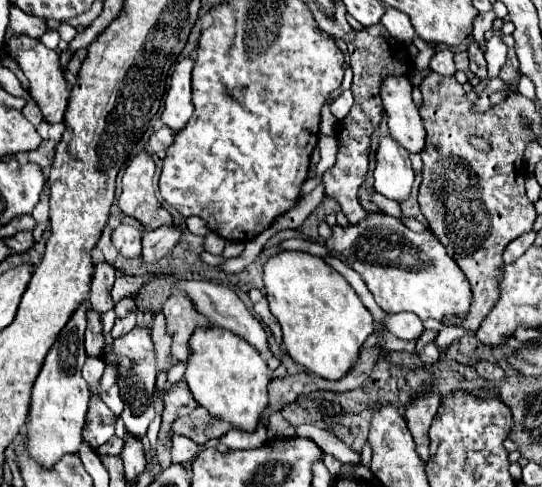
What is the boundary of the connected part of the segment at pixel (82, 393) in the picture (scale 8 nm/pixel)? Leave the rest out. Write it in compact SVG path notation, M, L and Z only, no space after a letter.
M84 301L66 327L60 331L56 343L46 355L42 371L32 389L32 407L26 423L26 451L44 469L52 469L54 463L68 453L78 453L82 443L80 431L84 427L84 417L88 411L90 391L82 379L82 365L86 359L84 351L84 331L86 331L86 309Z

